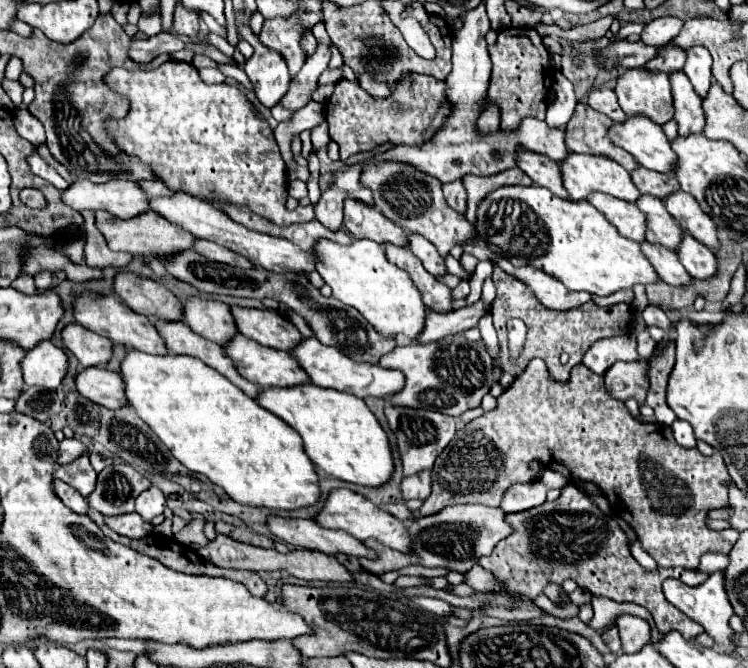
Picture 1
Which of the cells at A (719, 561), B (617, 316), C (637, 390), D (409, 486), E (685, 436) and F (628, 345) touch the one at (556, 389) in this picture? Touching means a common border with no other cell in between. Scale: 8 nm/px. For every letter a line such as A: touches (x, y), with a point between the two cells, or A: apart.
A: touches (709, 552)
B: touches (548, 370)
C: touches (609, 392)
D: touches (431, 485)
E: touches (677, 442)
F: touches (591, 369)

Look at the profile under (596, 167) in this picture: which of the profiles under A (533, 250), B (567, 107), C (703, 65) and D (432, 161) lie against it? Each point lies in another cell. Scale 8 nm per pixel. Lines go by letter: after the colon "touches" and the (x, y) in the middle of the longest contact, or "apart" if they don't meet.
A: touches (578, 200)
B: apart
C: apart
D: touches (565, 158)

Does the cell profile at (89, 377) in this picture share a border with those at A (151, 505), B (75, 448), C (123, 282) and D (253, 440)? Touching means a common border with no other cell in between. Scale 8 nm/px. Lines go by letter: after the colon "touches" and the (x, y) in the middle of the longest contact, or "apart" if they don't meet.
A: apart
B: apart
C: apart
D: touches (125, 388)

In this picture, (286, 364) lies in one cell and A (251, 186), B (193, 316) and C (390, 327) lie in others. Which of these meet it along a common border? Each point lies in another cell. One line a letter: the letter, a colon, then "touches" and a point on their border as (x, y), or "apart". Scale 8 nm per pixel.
A: apart
B: touches (231, 339)
C: apart

